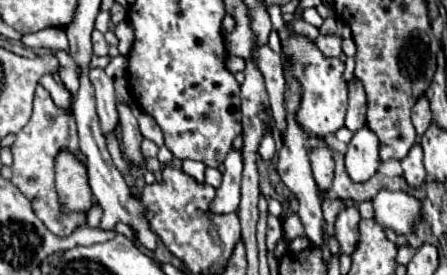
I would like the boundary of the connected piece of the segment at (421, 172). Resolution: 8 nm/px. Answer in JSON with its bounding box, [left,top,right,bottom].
[402,144,426,188]

